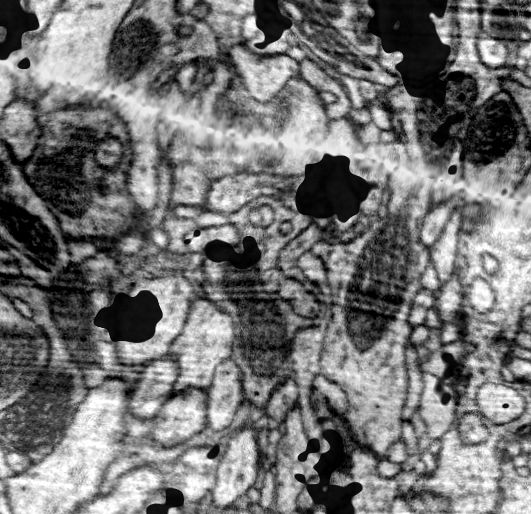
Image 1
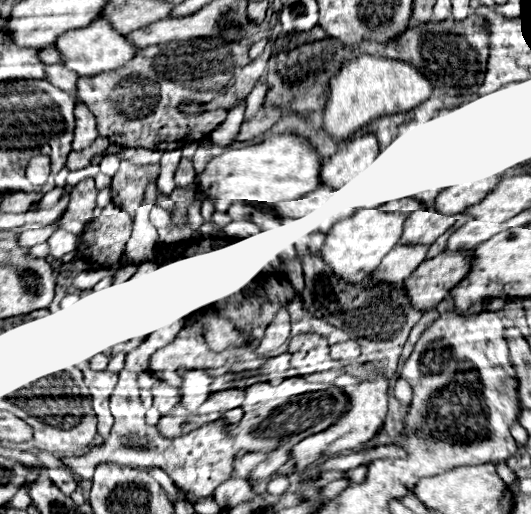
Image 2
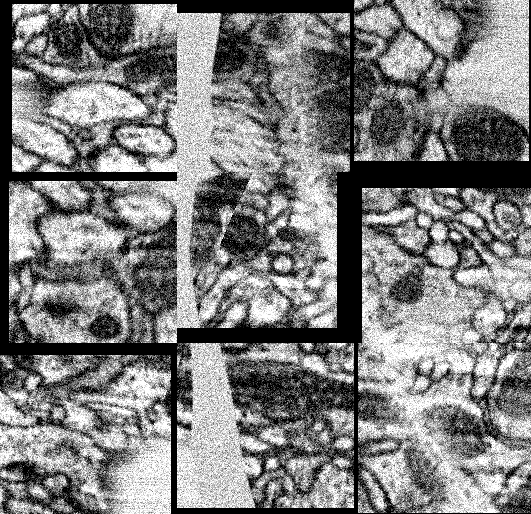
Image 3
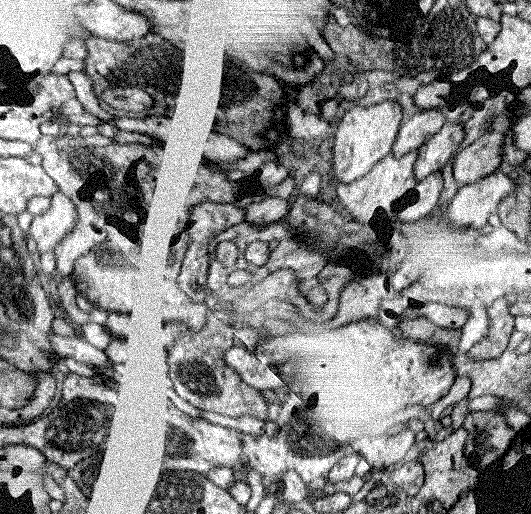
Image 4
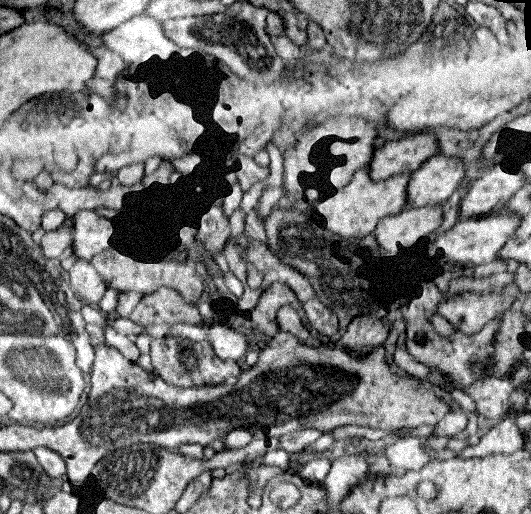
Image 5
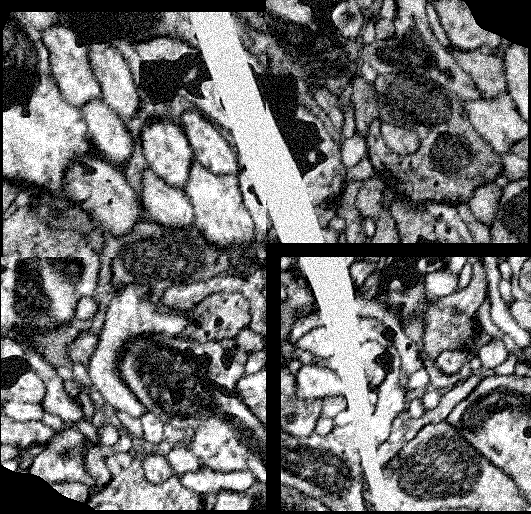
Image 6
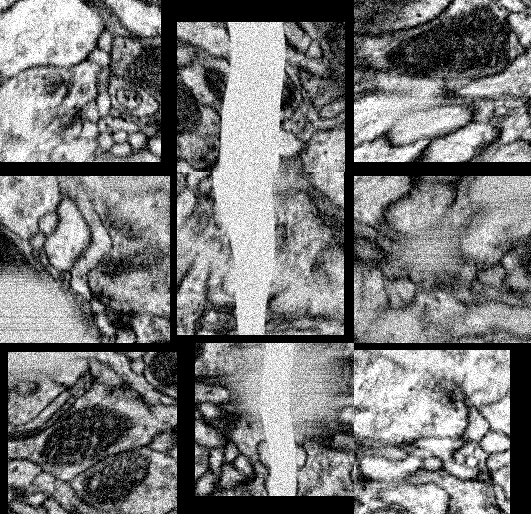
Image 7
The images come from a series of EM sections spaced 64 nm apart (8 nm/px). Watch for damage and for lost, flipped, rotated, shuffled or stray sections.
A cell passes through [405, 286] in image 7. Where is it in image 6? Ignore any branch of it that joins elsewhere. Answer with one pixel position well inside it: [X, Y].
[38, 263]

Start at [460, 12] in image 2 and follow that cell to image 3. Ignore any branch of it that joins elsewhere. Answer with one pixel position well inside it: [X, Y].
[26, 27]

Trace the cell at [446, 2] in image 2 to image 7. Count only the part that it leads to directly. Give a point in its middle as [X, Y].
[527, 28]

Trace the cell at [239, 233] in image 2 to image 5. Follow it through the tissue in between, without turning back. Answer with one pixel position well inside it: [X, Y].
[237, 221]

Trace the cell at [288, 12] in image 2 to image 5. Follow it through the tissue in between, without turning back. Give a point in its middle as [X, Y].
[317, 40]

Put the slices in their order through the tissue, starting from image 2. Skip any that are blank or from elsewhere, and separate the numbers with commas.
2, 6, 3, 5, 1, 4, 7

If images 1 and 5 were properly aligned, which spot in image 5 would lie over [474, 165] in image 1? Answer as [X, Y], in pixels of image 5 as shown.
[163, 456]

